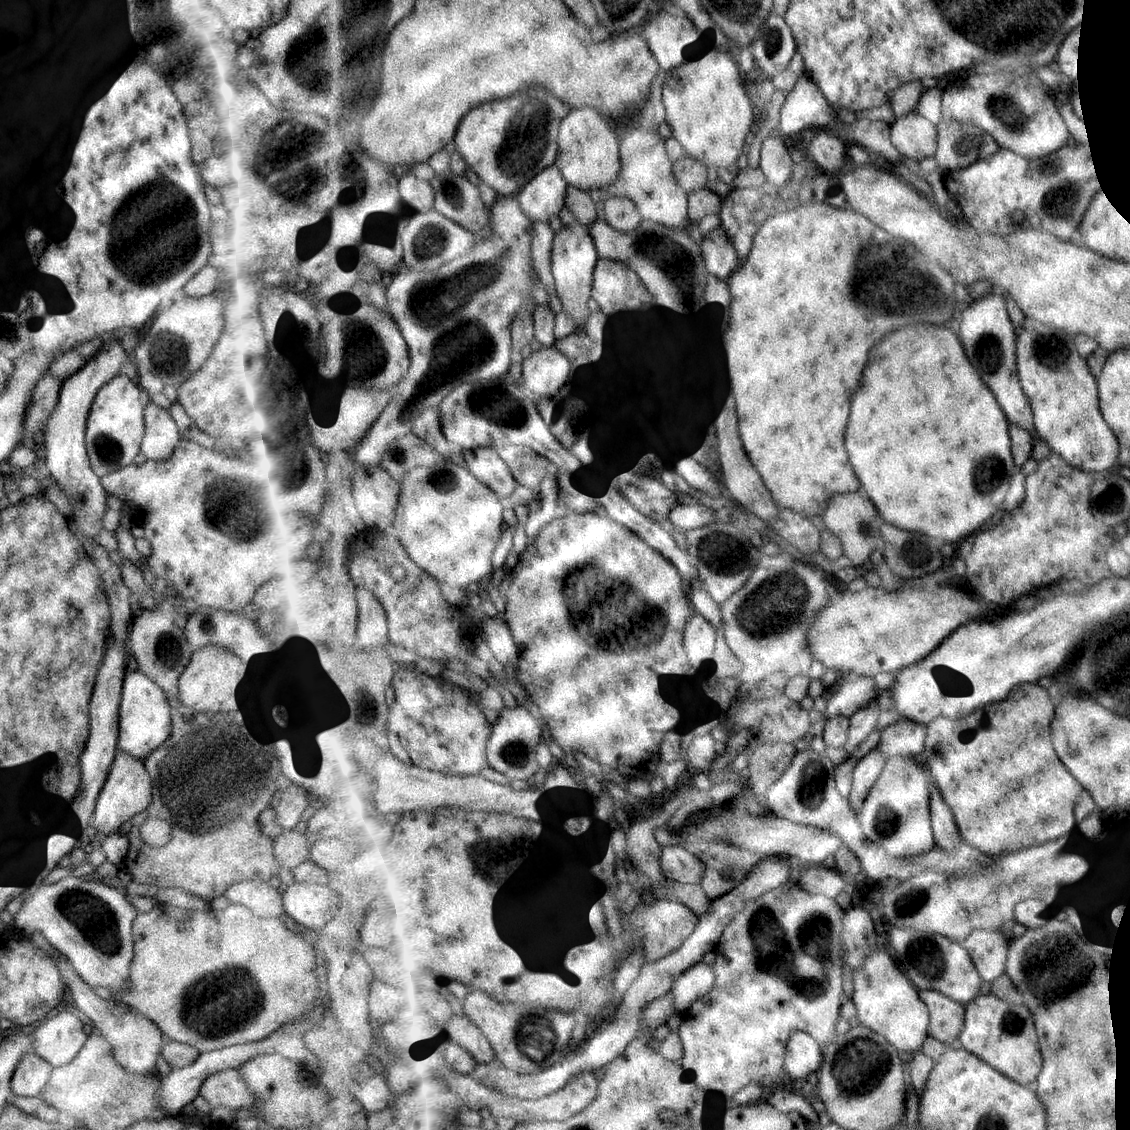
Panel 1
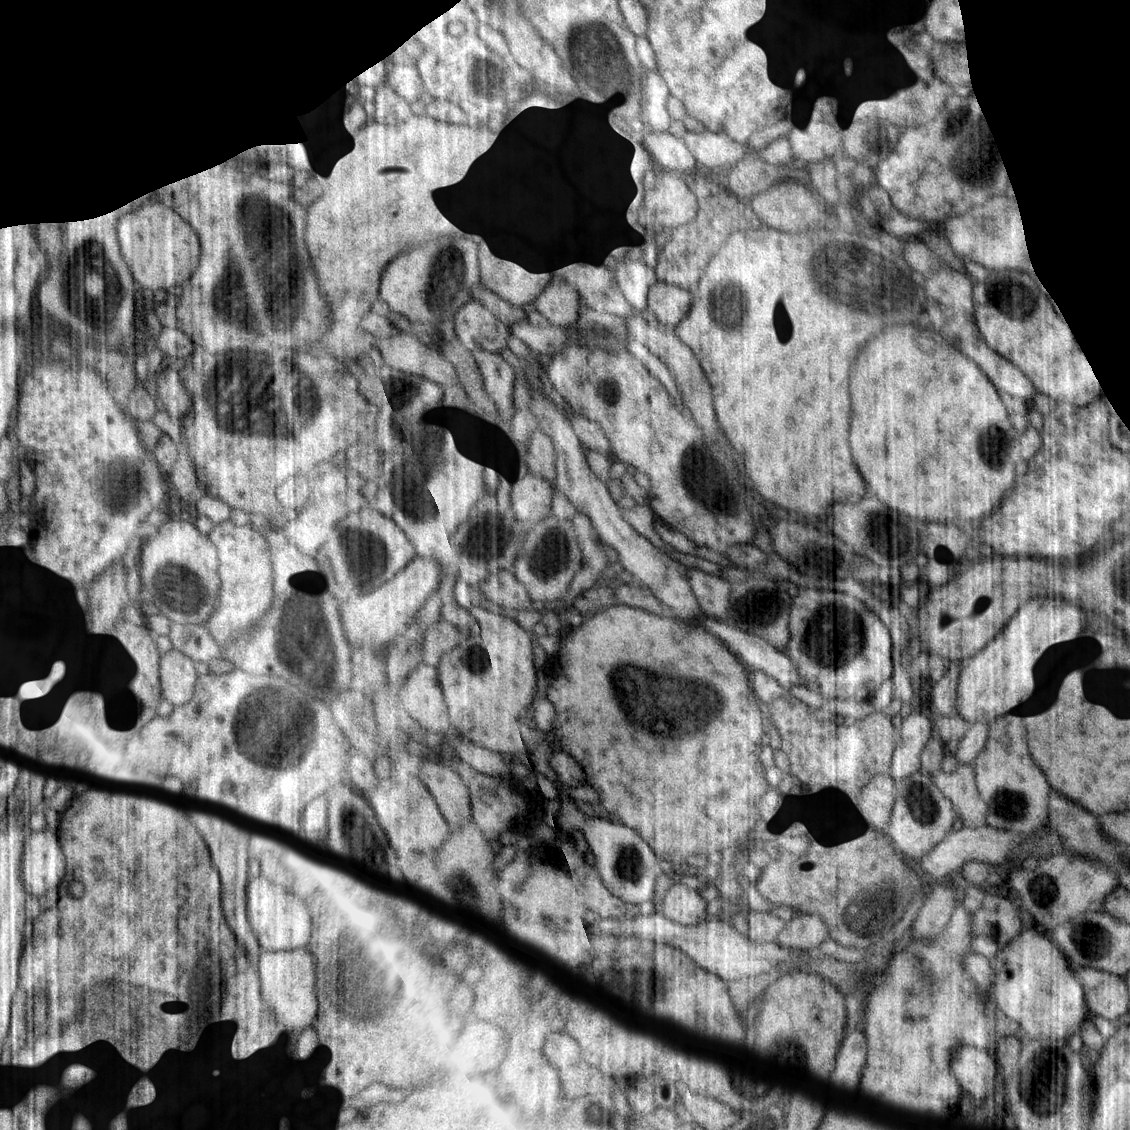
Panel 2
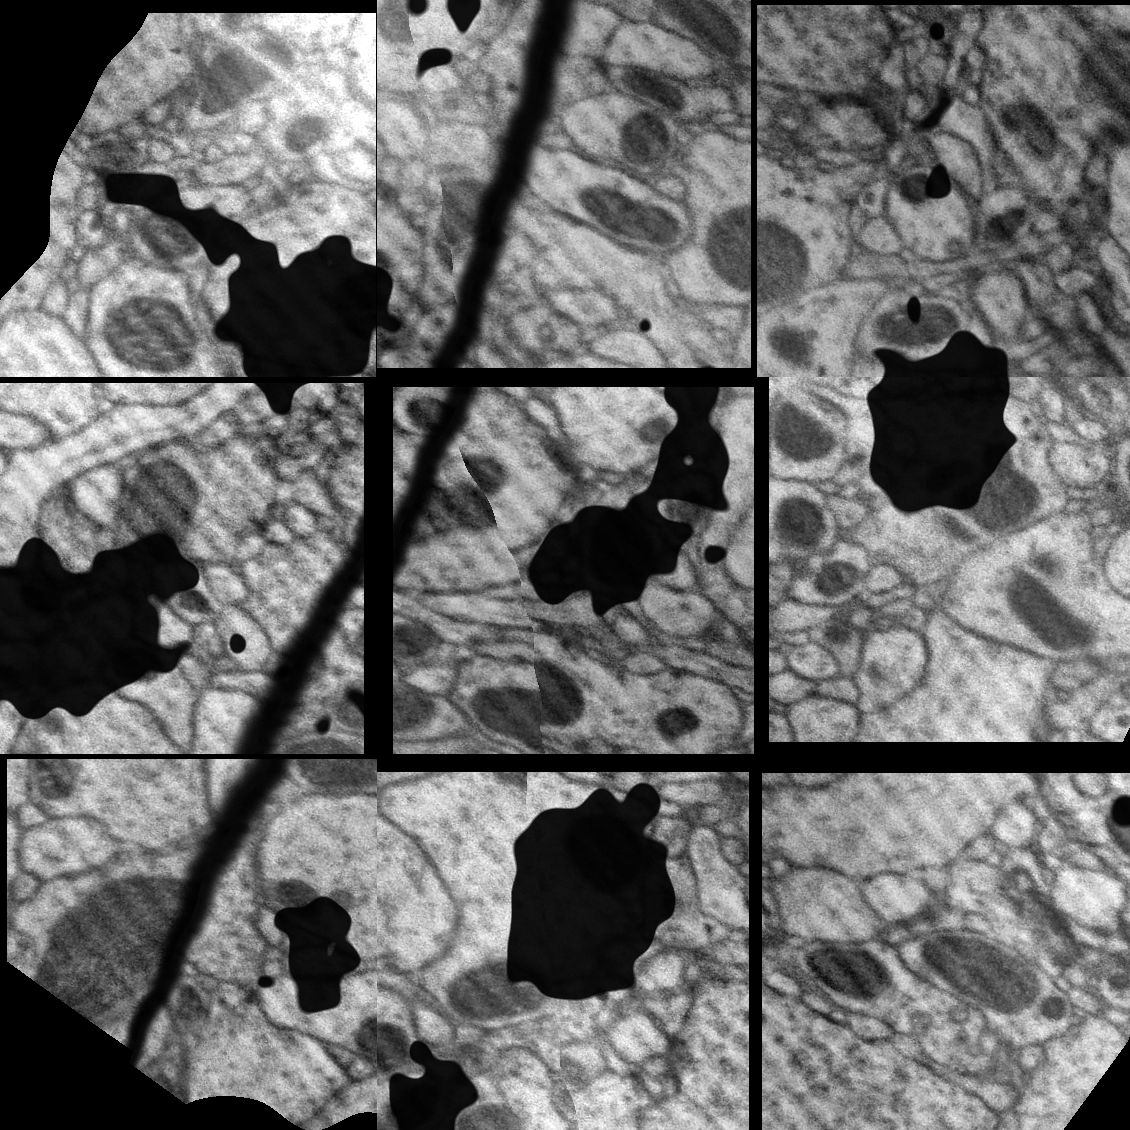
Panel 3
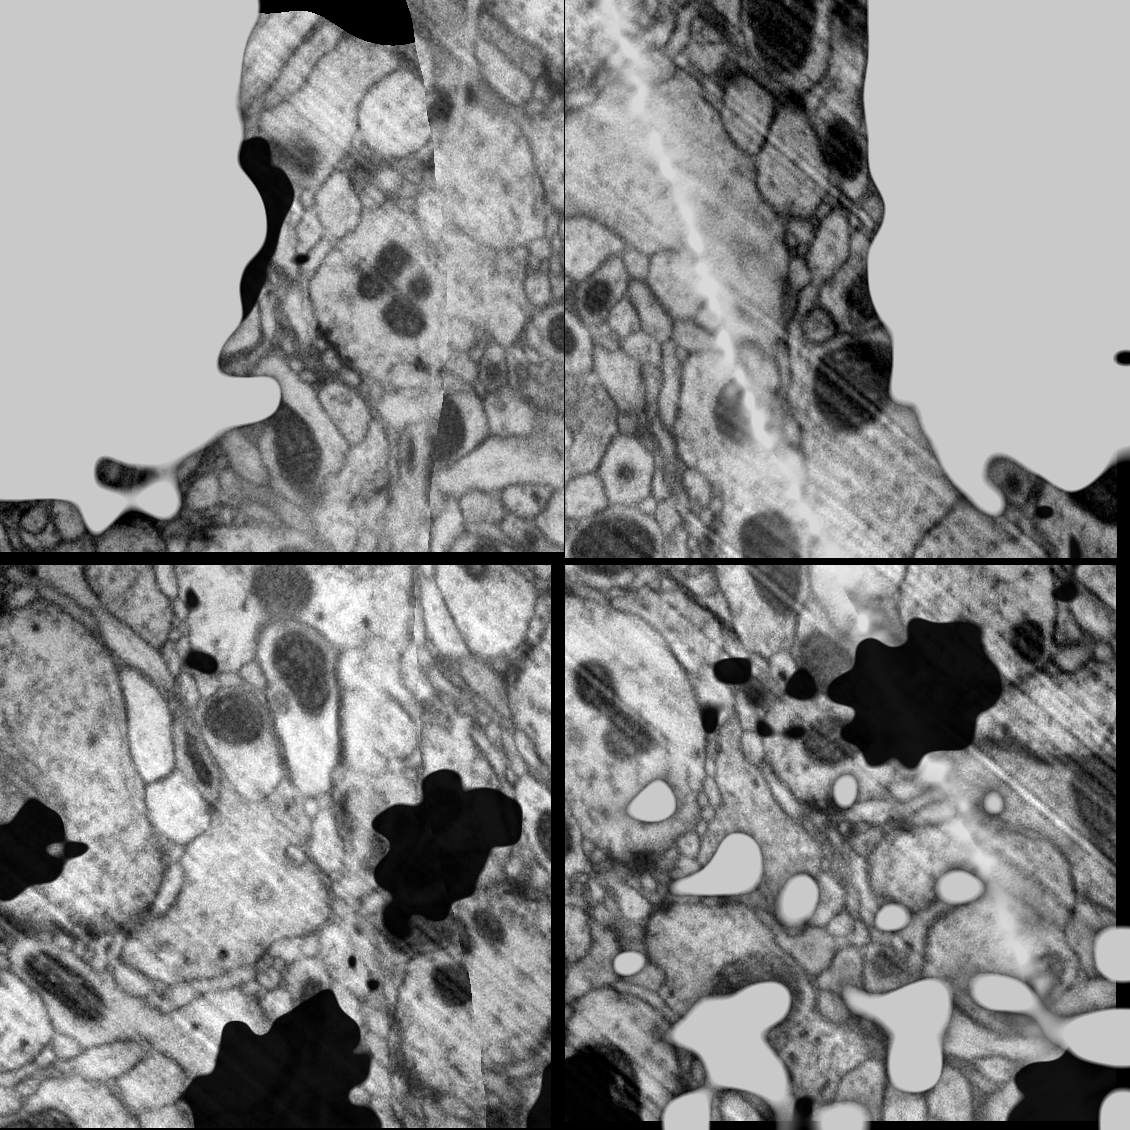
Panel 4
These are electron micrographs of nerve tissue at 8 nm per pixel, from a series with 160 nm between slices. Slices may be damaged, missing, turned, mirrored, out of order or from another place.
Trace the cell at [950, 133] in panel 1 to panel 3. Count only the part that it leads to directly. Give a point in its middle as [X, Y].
[578, 1064]

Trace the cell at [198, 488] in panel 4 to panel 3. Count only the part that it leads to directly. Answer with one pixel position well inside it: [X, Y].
[878, 235]

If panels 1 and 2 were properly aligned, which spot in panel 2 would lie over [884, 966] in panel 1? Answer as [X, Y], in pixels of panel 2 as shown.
[1041, 959]

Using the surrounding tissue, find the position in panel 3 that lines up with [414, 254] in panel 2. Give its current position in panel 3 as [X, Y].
[913, 686]

